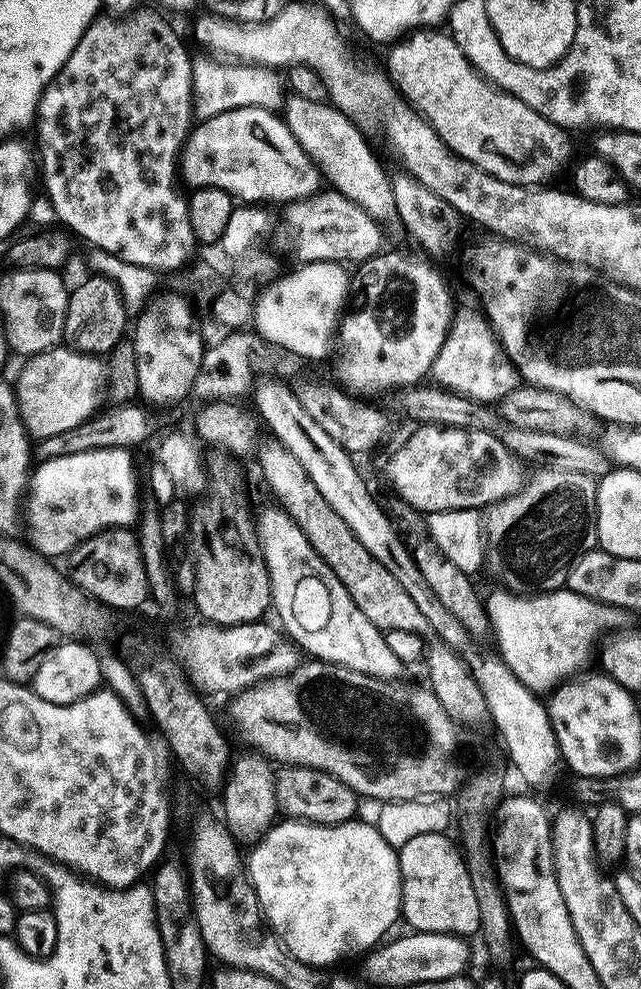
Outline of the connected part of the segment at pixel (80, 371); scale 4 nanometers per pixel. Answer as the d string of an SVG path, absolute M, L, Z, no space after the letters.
M57 346L29 356L14 379L14 393L20 421L33 441L48 440L72 432L96 408L100 382L104 380L101 361L67 346Z

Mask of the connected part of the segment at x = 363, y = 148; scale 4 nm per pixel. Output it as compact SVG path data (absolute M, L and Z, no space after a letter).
M295 99L288 104L288 113L286 113L288 128L302 146L302 150L306 150L306 154L316 165L321 177L333 189L368 212L370 218L376 220L379 225L395 225L397 218L392 182L389 173L384 173L382 165L376 165L371 172L366 169L366 164L374 161L376 156L372 153L371 146L364 141L367 140L365 133L361 132L354 122L350 122L346 114L339 112L331 102Z

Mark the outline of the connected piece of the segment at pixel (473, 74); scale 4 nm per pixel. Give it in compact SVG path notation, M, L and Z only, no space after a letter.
M418 30L401 42L391 45L392 53L388 56L387 67L398 83L399 91L419 108L452 151L480 167L486 174L493 175L502 182L520 185L544 186L552 182L572 156L569 133L559 124L551 124L545 116L526 106L526 102L485 80L472 67L451 35L444 30L436 31L440 30Z

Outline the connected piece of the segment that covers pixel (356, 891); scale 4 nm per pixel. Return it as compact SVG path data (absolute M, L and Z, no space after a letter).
M291 818L283 822L273 823L259 838L260 852L253 854L252 872L250 868L250 883L260 899L264 919L281 945L305 966L332 966L347 952L364 954L375 949L385 939L388 927L402 916L397 849L382 838L379 827L374 824L334 824L336 832L324 832L327 824L297 822Z

